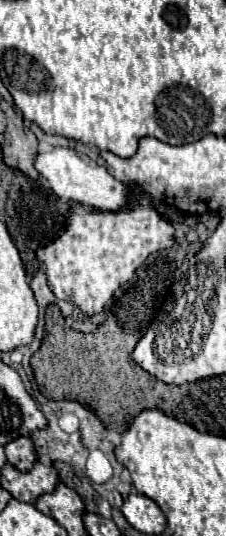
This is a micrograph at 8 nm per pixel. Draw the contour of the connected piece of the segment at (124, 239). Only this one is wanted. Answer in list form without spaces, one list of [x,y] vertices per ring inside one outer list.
[[[141,196],[119,212],[87,212],[81,204],[73,206],[69,224],[49,246],[37,250],[37,258],[47,266],[49,288],[59,300],[69,300],[91,316],[103,310],[115,290],[125,284],[149,254],[173,246],[173,226],[163,220]]]

